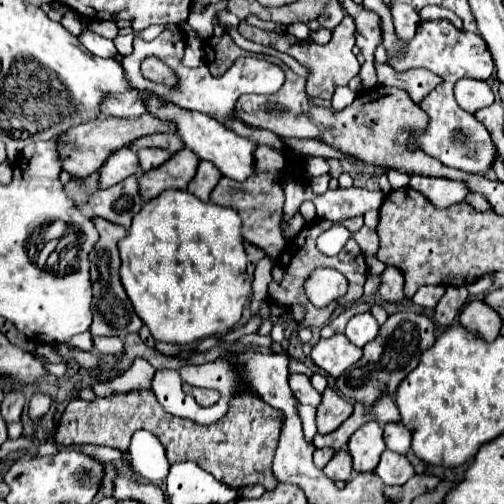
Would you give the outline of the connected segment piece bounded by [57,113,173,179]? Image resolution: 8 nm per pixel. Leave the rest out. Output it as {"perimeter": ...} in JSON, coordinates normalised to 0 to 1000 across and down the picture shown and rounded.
{"perimeter":[[[284,224],[280,232],[212,232],[212,236],[188,236],[177,240],[169,248],[145,252],[133,264],[125,264],[117,272],[113,284],[113,304],[121,312],[121,331],[125,339],[133,339],[145,351],[177,351],[181,343],[188,343],[204,319],[236,292],[252,292],[264,276],[276,276],[284,268],[300,268],[300,264],[315,264],[315,260],[343,260],[343,248],[315,240],[312,232]]]}

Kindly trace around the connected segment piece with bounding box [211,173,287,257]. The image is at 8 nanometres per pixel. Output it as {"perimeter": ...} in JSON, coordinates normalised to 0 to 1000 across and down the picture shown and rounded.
{"perimeter":[[[518,343],[518,347],[506,347],[506,351],[494,351],[486,363],[474,363],[474,359],[462,359],[462,355],[450,355],[442,351],[435,359],[435,367],[423,375],[419,383],[419,399],[438,407],[438,411],[454,411],[454,415],[466,415],[466,419],[486,419],[494,415],[494,442],[482,438],[482,450],[478,462],[482,470],[510,486],[514,494],[522,494],[534,510],[542,502],[558,502],[569,482],[558,466],[558,454],[554,454],[554,438],[558,438],[558,419],[562,419],[562,399],[565,399],[565,387],[562,387],[562,375],[554,371],[554,355],[538,343]]]}

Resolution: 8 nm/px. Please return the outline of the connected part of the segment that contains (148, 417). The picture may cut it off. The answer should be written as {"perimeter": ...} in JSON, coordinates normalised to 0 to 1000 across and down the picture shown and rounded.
{"perimeter":[[[284,772],[220,788],[192,788],[185,796],[141,796],[117,835],[109,875],[125,887],[185,879],[252,895],[260,863],[272,851],[292,851],[308,859],[327,883],[335,919],[387,915],[431,954],[462,970],[510,958],[522,966],[546,966],[550,950],[538,938],[538,919],[554,879],[558,843],[558,815],[522,804],[522,796],[502,780],[482,780],[466,788],[450,823],[438,835],[403,847],[375,831],[335,823],[312,796],[308,780],[300,772]]]}

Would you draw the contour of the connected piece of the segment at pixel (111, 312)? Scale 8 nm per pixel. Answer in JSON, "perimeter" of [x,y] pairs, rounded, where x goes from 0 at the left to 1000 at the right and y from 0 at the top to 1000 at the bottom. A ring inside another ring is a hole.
{"perimeter":[[[185,431],[181,435],[185,446],[196,458],[196,478],[188,482],[188,490],[177,502],[177,518],[181,518],[181,562],[185,562],[185,641],[177,649],[177,661],[185,669],[212,669],[212,665],[232,665],[232,669],[248,669],[252,661],[272,661],[280,653],[280,637],[268,625],[260,597],[236,558],[236,498],[232,498],[232,482],[252,466],[252,458],[240,446],[224,446],[200,431]]]}

